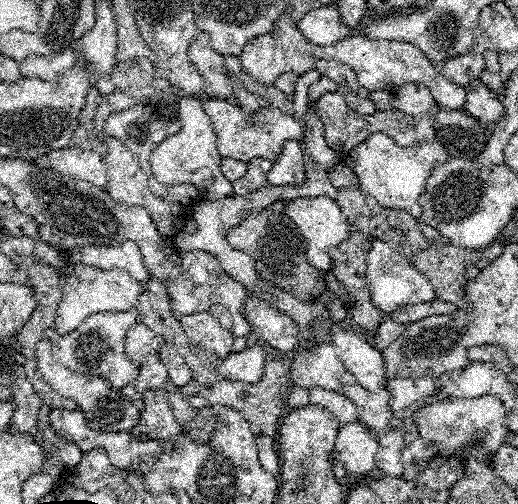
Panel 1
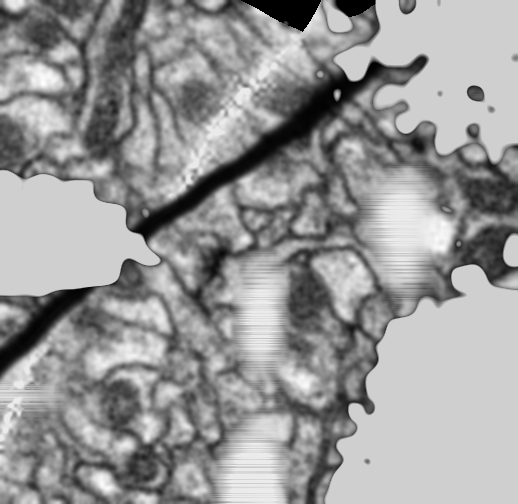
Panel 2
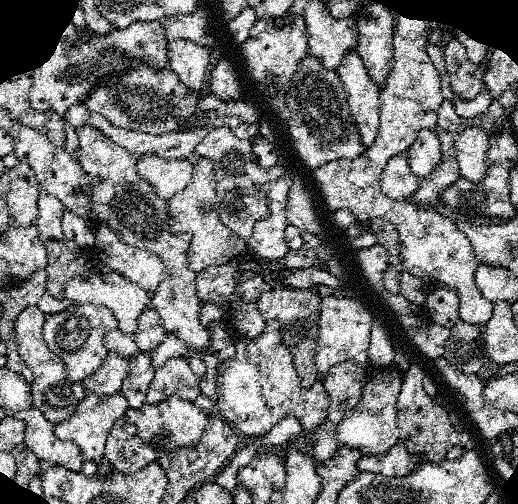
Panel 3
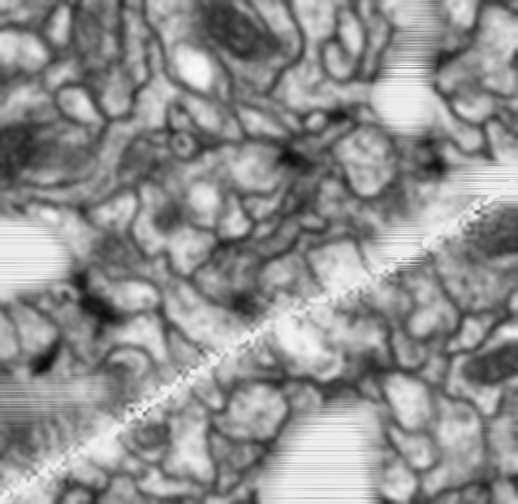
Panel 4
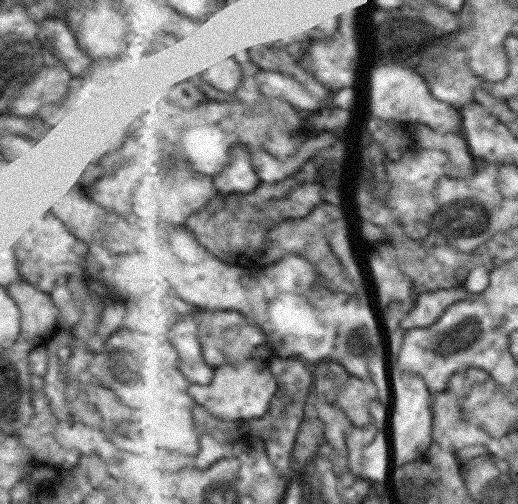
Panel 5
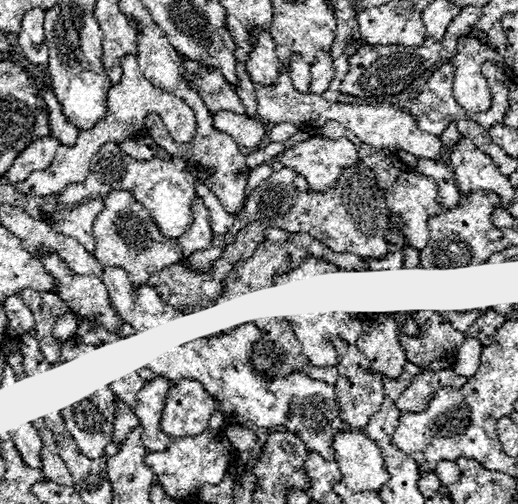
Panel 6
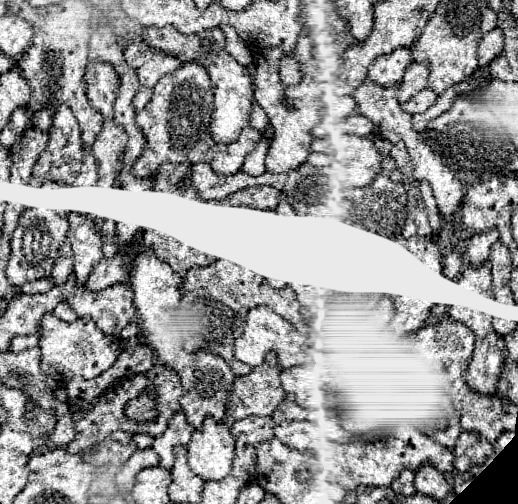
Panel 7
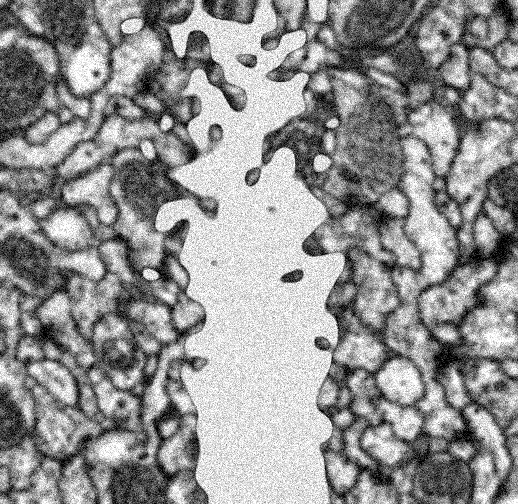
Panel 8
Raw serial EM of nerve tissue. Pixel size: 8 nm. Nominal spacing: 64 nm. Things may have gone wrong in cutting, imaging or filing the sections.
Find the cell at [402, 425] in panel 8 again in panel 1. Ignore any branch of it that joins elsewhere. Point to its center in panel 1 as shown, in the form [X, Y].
[372, 407]

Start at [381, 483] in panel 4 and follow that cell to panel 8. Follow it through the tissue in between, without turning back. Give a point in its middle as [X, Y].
[379, 442]

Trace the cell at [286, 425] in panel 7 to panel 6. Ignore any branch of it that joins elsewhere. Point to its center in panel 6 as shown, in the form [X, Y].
[416, 399]

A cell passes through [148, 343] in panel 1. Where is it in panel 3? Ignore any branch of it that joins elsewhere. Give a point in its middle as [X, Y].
[118, 341]

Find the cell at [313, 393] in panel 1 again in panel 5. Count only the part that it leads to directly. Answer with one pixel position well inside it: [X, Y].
[358, 440]

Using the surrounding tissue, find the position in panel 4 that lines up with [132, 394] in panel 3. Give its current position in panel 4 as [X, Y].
[209, 399]

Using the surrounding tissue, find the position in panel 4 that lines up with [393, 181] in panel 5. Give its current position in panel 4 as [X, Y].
[423, 200]

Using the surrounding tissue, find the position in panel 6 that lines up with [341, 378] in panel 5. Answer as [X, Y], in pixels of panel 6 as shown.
[297, 451]

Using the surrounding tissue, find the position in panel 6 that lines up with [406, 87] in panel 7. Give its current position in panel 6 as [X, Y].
[296, 78]

